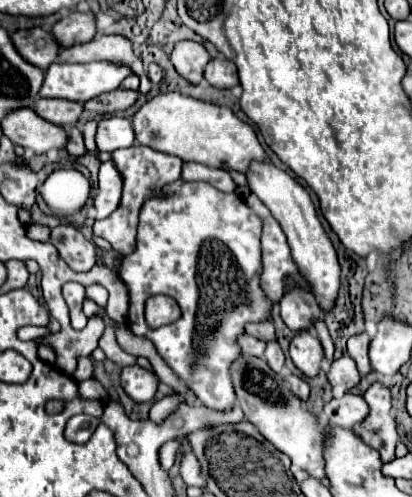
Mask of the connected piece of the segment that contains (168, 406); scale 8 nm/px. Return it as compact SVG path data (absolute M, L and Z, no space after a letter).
M173 392L173 394L165 396L163 400L159 400L159 402L155 402L155 404L151 406L149 420L151 420L151 422L159 422L159 424L165 422L165 420L169 418L169 414L173 414L181 402L185 402L185 396L183 396L183 394L175 394L175 392Z

